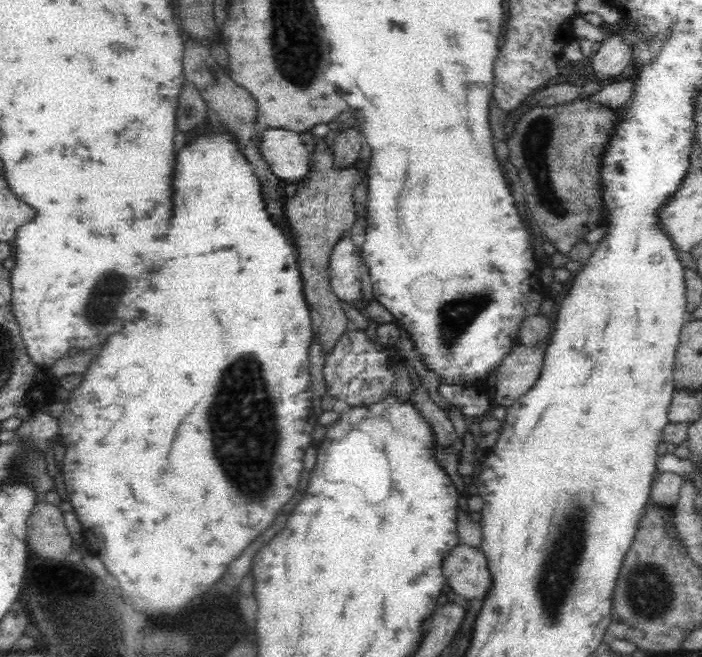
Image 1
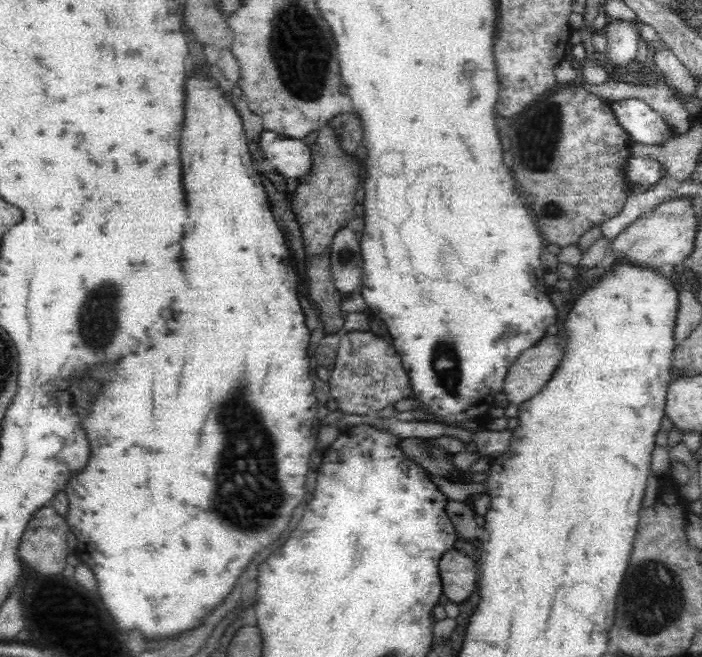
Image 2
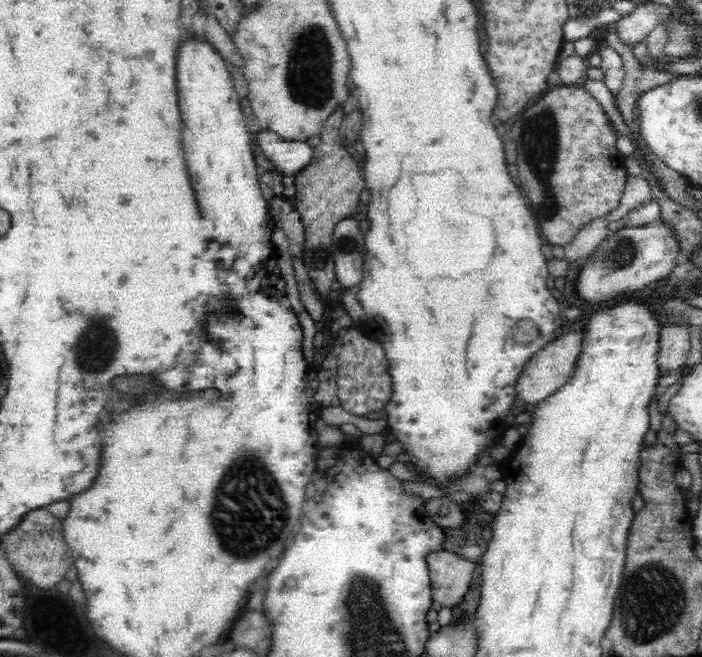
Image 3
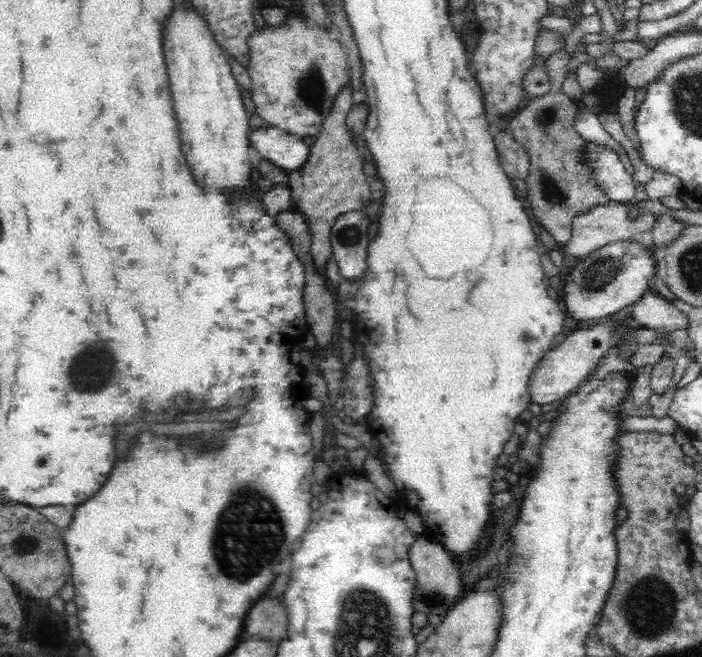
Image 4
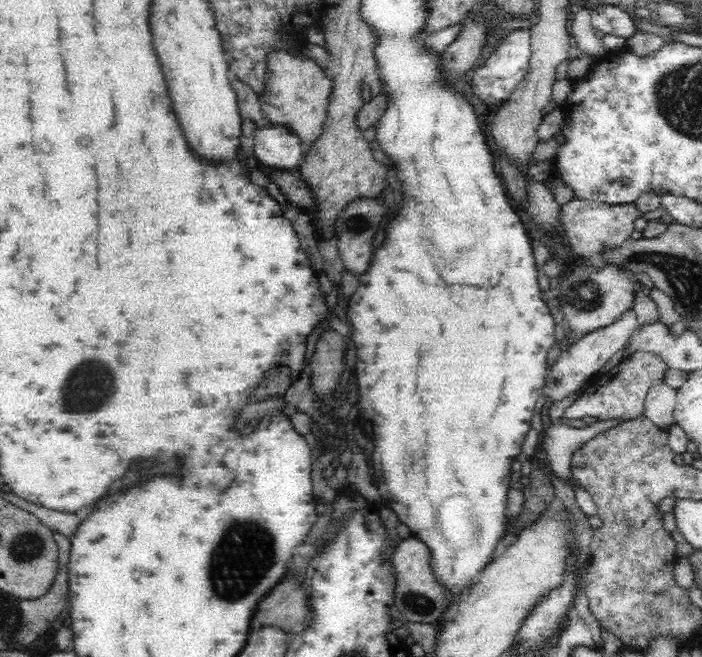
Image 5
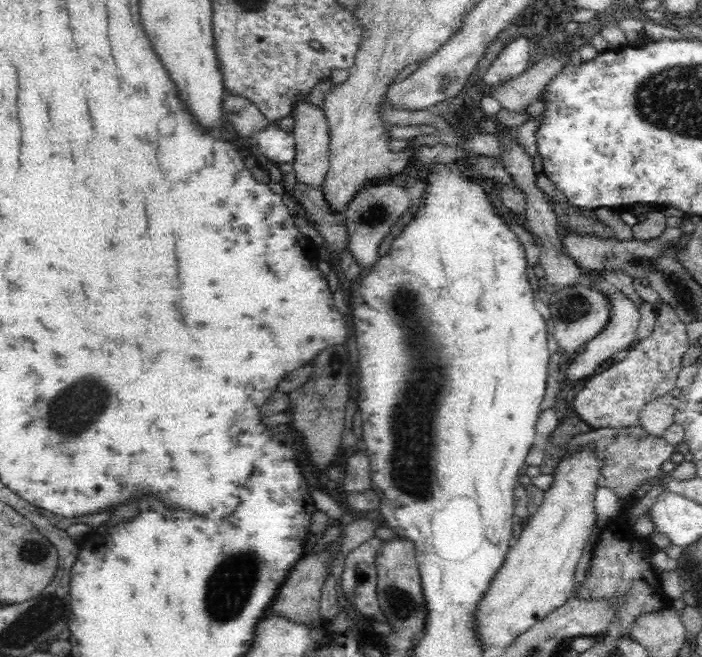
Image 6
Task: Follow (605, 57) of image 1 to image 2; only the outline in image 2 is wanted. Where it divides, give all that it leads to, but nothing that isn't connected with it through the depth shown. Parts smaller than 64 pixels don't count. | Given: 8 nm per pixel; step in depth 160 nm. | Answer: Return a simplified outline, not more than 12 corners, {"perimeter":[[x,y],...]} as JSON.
{"perimeter":[[637,22],[607,23],[607,69],[635,60],[642,40]]}

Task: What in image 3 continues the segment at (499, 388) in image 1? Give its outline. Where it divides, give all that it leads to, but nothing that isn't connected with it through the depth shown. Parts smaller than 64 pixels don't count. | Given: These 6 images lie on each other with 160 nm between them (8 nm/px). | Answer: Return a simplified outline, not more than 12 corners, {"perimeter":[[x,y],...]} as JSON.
{"perimeter":[[570,332],[529,358],[515,386],[536,404],[568,382],[581,353]]}

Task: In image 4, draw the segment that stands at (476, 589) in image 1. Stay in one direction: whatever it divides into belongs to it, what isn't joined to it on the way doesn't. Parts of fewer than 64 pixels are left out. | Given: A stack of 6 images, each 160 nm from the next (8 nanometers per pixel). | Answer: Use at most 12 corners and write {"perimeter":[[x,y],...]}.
{"perimeter":[[416,536],[408,561],[412,609],[444,614],[460,596],[459,565],[440,543]]}

